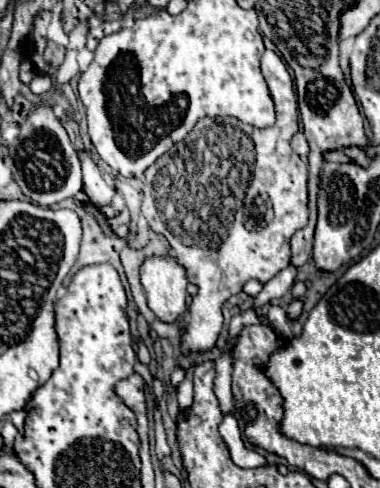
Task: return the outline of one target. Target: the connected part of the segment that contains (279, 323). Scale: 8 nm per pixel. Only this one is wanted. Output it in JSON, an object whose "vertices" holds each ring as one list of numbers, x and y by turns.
{"vertices":[[271,305,267,317,270,325,278,334,282,335,286,339,291,339,293,337,285,310,282,307]]}

